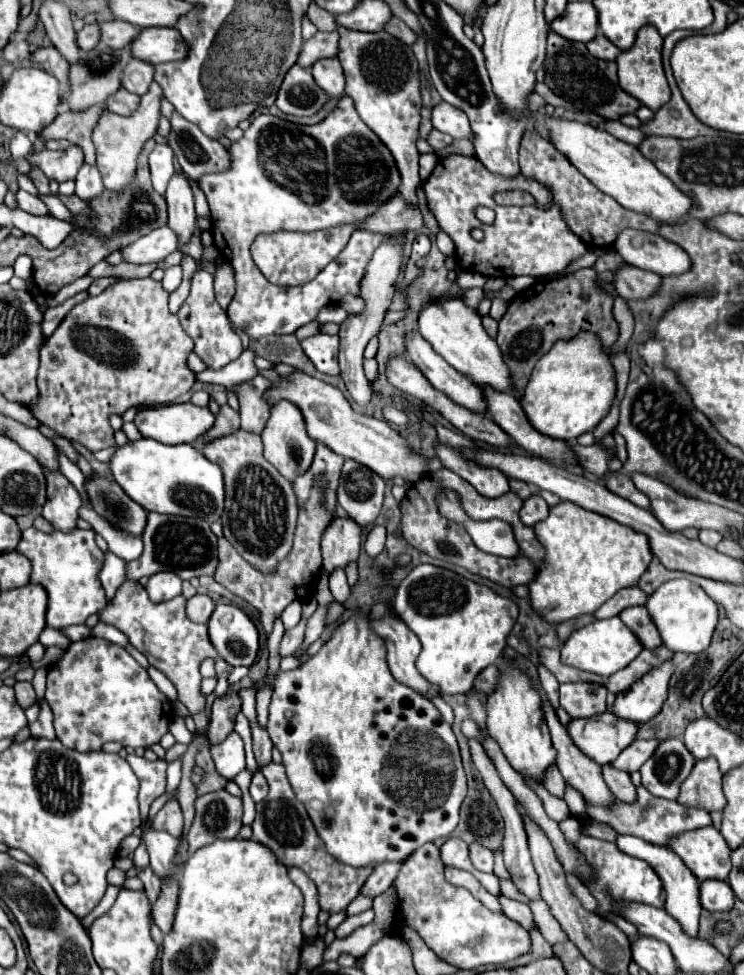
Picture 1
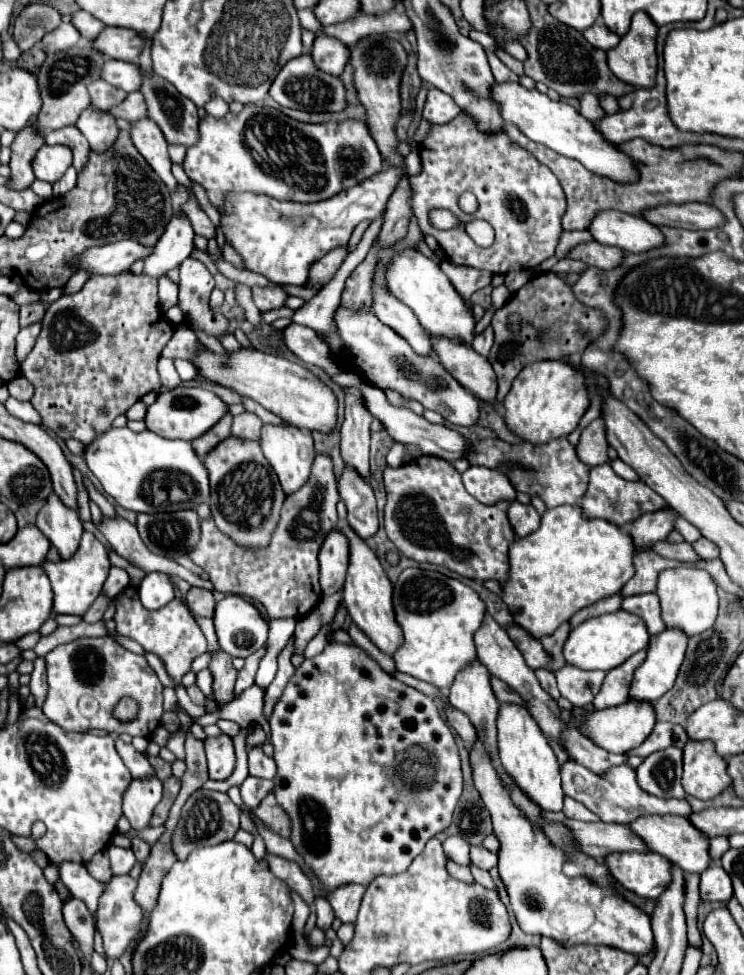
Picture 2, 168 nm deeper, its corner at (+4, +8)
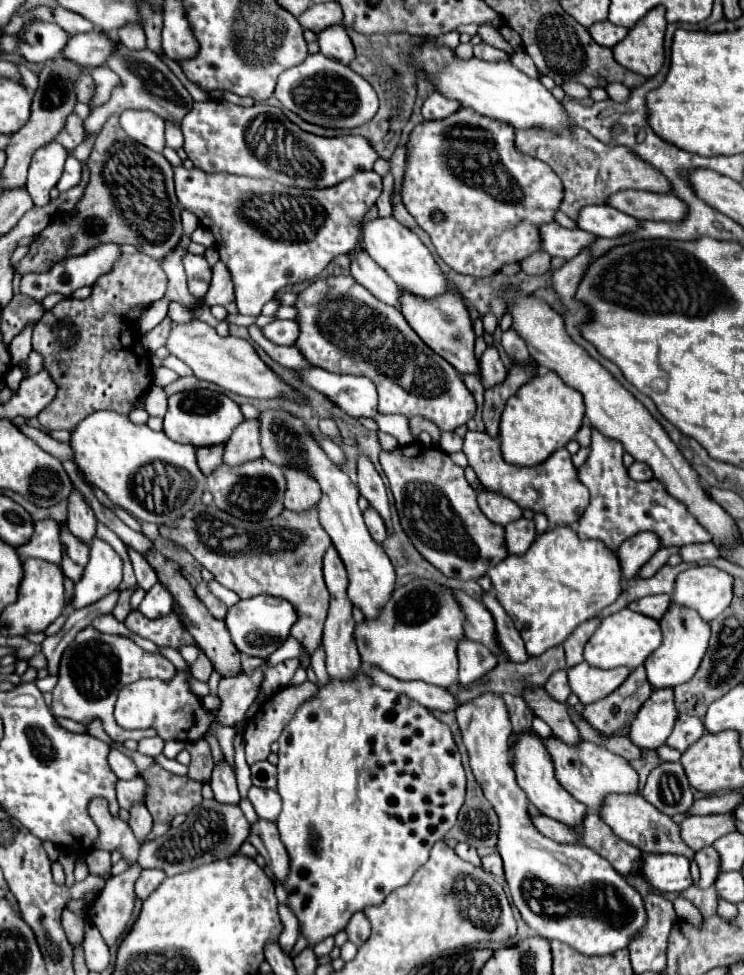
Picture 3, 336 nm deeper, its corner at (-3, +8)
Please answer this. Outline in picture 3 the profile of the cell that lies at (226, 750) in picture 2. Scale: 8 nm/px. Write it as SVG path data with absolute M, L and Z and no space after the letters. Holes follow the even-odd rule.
M225 758L215 764L213 778L209 784L213 788L215 800L225 802L225 804L237 804L241 800L239 792L237 792L237 780L235 780L233 766Z

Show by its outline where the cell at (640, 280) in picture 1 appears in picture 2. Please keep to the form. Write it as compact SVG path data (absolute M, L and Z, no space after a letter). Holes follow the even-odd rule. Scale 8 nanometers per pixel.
M590 240L590 242L582 242L582 244L574 246L566 258L580 260L588 266L598 266L598 268L606 270L606 268L614 268L620 264L622 250L618 250L614 246L598 244L596 240Z

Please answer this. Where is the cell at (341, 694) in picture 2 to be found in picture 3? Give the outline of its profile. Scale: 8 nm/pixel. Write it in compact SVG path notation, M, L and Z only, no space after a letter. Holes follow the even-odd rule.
M355 672L351 680L327 680L325 686L317 690L317 694L305 704L301 704L293 716L293 720L285 726L283 734L279 736L279 794L283 798L283 810L277 818L277 828L281 834L281 842L285 844L289 856L291 856L291 872L285 880L285 890L289 894L289 908L295 912L301 924L303 936L309 940L311 946L315 946L325 936L333 936L339 930L345 928L349 916L353 912L363 910L365 906L381 904L389 892L393 892L399 886L405 886L411 876L417 872L419 866L425 864L429 858L429 850L433 844L455 826L459 808L465 802L465 770L461 766L461 754L457 750L457 744L453 740L453 734L445 722L435 718L425 706L419 702L407 698L405 694L397 694L391 690L383 690L375 686L367 674Z

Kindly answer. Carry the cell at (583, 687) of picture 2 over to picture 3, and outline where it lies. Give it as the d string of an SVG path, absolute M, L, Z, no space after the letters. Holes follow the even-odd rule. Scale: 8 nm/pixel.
M581 662L573 668L567 668L569 688L571 692L583 702L591 704L595 700L605 698L609 692L613 692L629 674L627 668L615 668L615 670L595 670L589 668L589 664Z

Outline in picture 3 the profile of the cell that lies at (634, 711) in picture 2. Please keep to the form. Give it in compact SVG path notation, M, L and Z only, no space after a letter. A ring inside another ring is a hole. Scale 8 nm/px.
M653 690L653 694L643 702L635 720L629 728L629 740L637 748L657 750L665 744L669 732L673 730L677 710L673 704L673 690Z

